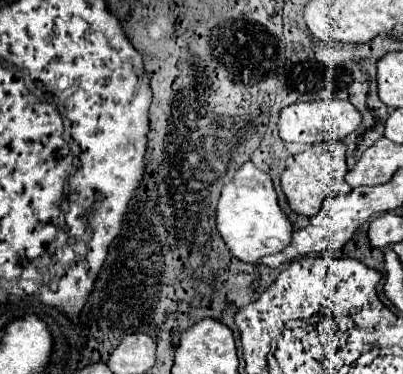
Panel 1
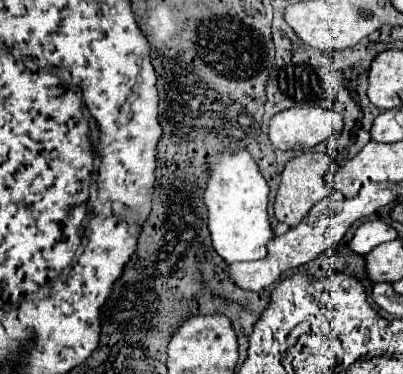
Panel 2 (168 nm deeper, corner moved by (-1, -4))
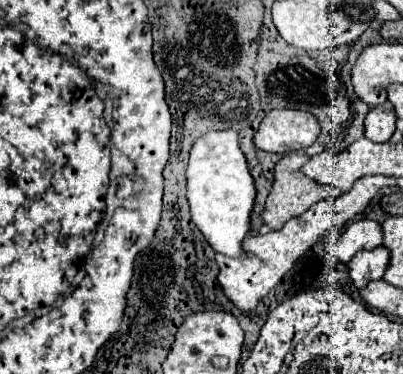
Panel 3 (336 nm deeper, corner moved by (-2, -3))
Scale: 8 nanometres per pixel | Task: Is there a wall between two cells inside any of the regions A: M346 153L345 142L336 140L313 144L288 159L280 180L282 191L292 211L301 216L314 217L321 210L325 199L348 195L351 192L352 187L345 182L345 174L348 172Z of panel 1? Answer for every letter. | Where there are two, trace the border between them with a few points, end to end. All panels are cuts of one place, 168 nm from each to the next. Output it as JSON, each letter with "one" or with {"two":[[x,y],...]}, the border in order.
{"A":"one"}

